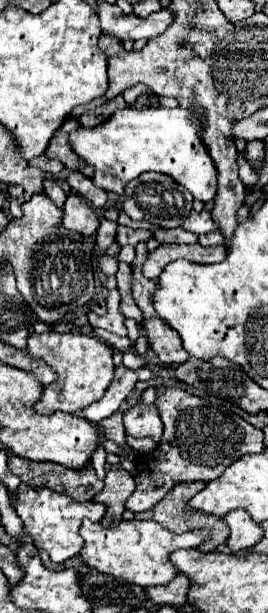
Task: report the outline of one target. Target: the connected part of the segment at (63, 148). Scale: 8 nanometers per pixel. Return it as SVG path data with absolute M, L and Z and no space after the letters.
M67 119L67 121L59 127L59 131L51 137L49 147L45 149L45 157L59 159L65 167L75 169L75 171L81 171L81 173L85 173L87 177L91 177L91 173L93 173L91 165L87 165L81 157L77 157L75 151L73 151L73 149L69 147L69 143L67 143L69 131L73 131L73 129L77 129L77 127L79 127L79 123L77 123L75 119Z

